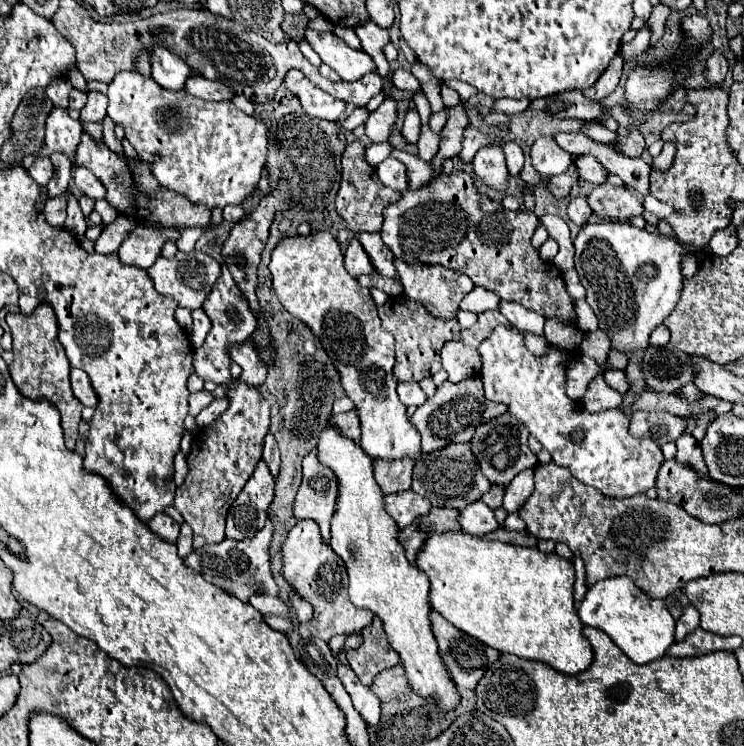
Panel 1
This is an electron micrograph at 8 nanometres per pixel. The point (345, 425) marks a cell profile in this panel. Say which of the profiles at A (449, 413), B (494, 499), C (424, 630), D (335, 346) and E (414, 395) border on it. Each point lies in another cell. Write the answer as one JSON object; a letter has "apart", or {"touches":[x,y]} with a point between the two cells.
{"A":"apart","B":"apart","C":{"touches":[342,432]},"D":{"touches":[360,423]},"E":"apart"}

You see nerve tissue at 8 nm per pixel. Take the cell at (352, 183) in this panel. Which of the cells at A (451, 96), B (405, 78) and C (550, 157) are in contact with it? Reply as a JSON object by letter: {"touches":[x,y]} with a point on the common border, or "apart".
{"A":"apart","B":"apart","C":"apart"}

